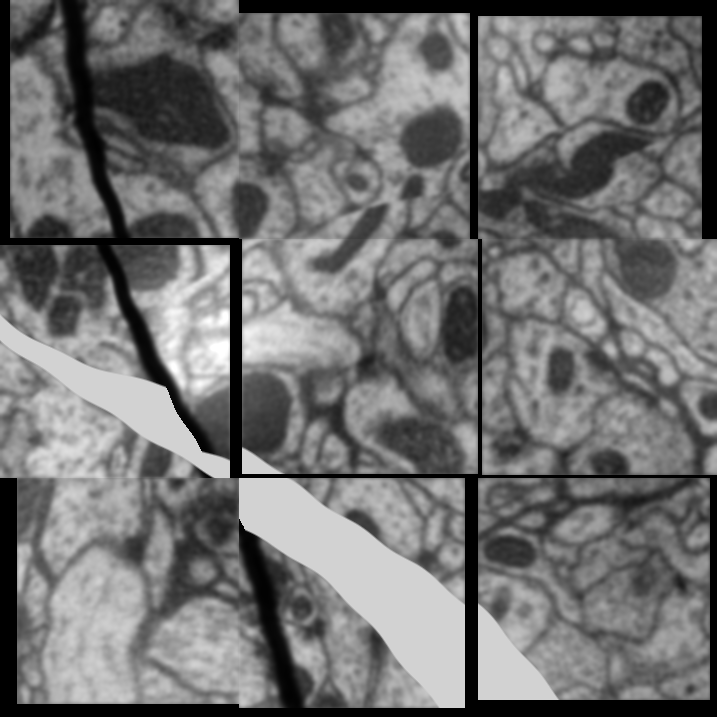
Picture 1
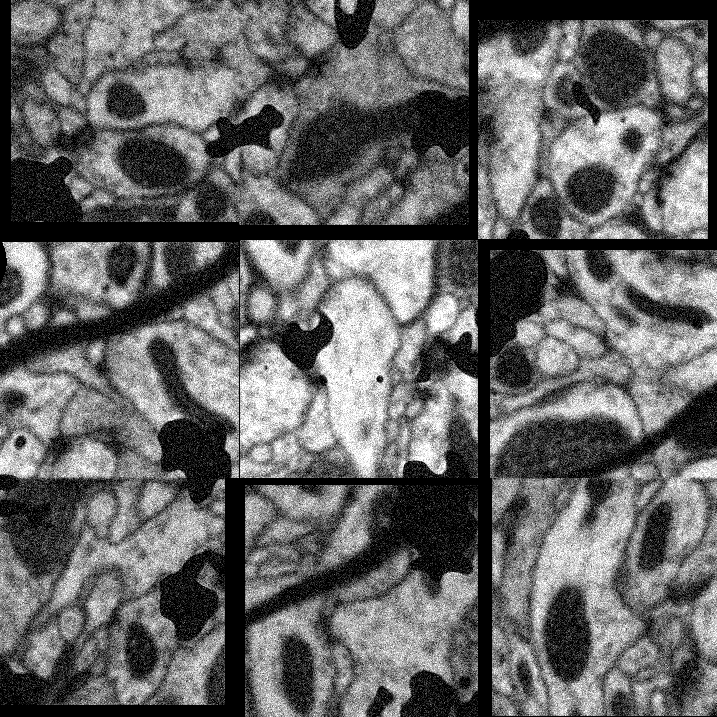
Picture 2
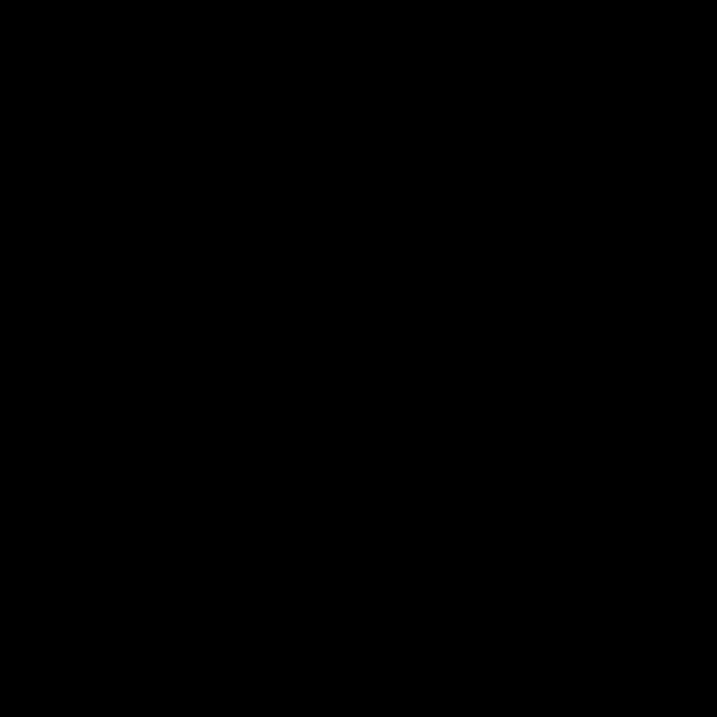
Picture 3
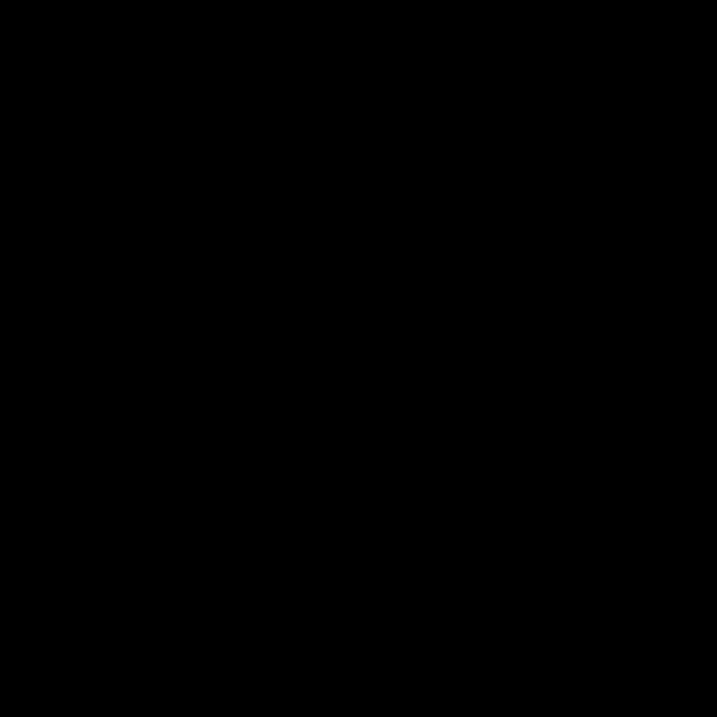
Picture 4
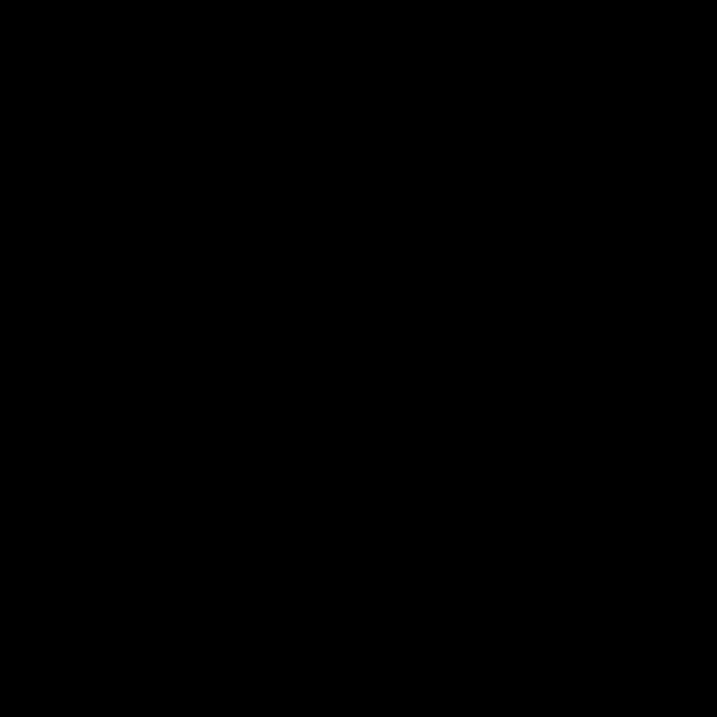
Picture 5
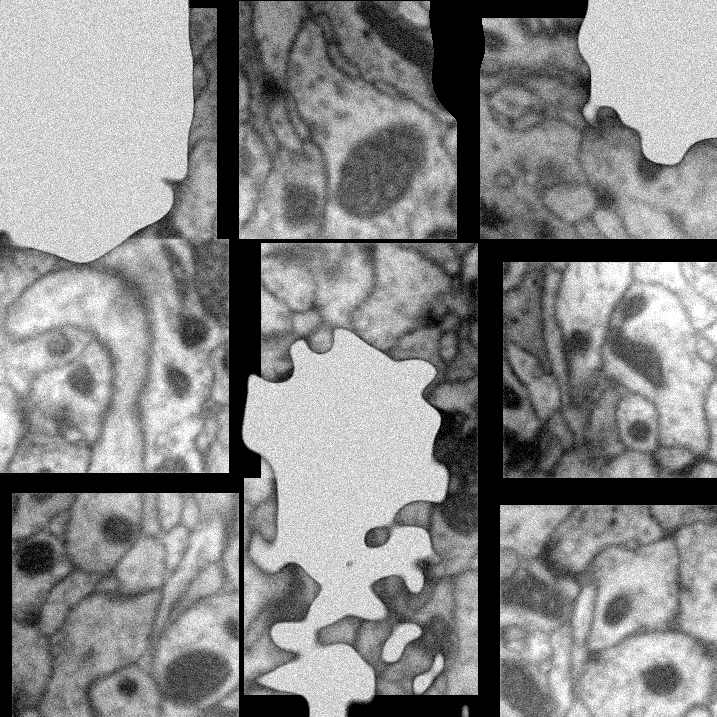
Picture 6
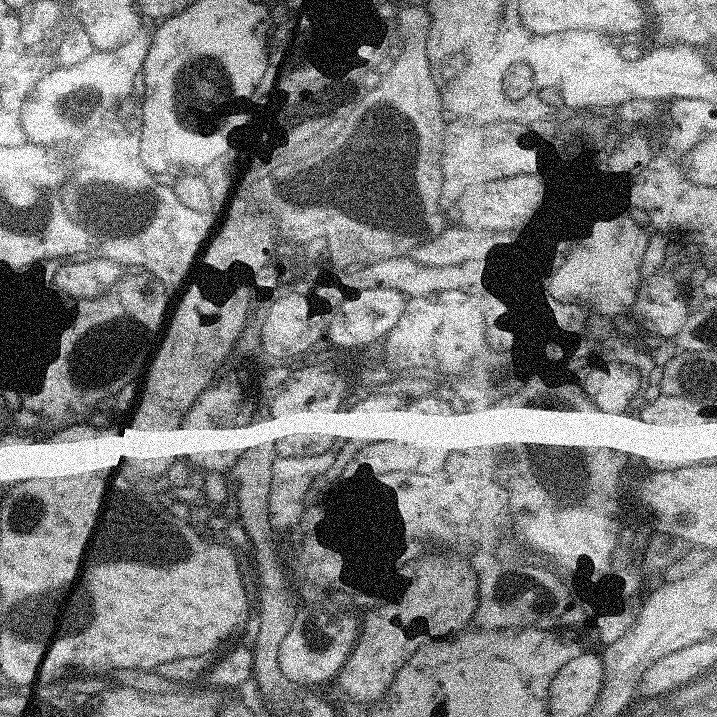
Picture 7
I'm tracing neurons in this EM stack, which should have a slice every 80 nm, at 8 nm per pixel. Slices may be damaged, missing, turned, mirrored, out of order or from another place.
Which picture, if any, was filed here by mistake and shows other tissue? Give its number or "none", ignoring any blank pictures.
7

